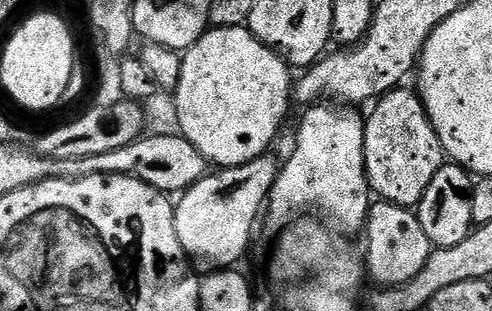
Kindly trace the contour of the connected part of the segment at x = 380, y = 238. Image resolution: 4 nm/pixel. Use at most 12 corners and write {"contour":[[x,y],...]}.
{"contour":[[368,207],[366,274],[414,280],[433,244],[415,209]]}

